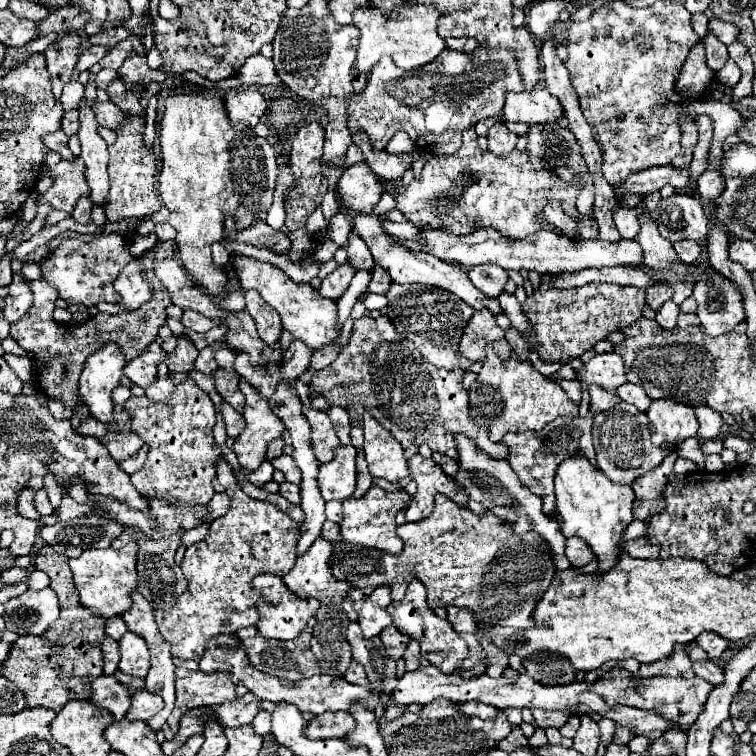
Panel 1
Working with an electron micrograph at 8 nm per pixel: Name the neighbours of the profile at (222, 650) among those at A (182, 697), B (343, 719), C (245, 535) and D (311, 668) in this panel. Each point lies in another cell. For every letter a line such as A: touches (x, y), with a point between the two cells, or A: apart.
A: touches (218, 671)
B: touches (331, 711)
C: touches (209, 642)
D: touches (278, 677)

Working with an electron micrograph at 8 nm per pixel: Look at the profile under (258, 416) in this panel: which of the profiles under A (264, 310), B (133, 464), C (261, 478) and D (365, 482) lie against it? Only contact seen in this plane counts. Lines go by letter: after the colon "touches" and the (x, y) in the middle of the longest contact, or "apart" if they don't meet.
A: apart
B: apart
C: touches (256, 467)
D: apart

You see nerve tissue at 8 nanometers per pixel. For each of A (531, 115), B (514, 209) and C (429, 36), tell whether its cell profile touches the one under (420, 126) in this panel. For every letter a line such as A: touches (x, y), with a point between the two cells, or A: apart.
A: touches (505, 94)
B: touches (459, 146)
C: touches (401, 67)

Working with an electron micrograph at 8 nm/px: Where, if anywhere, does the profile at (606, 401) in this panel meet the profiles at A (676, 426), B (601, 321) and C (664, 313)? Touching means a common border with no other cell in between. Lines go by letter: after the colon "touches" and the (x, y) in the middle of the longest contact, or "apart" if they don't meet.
A: apart
B: apart
C: apart

